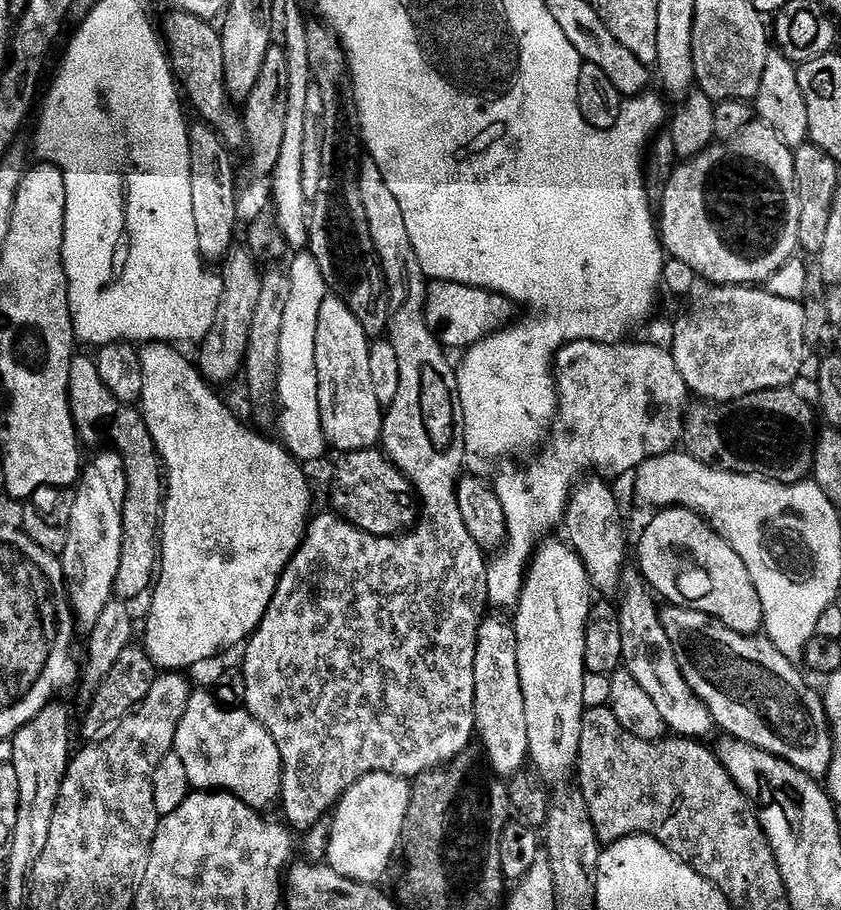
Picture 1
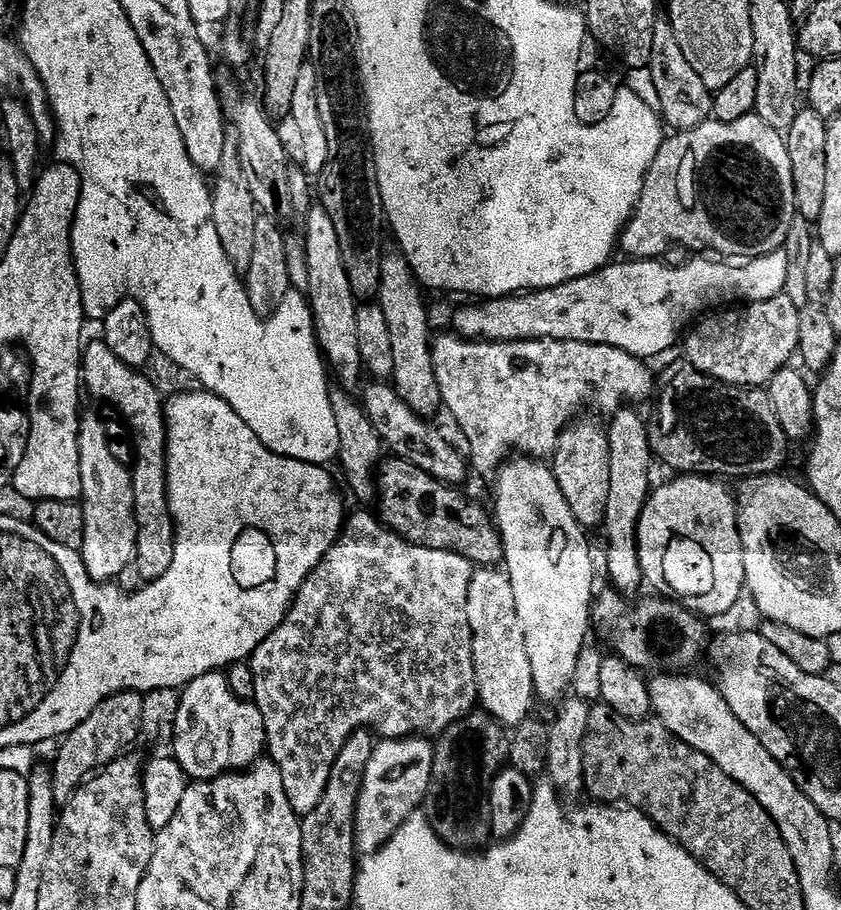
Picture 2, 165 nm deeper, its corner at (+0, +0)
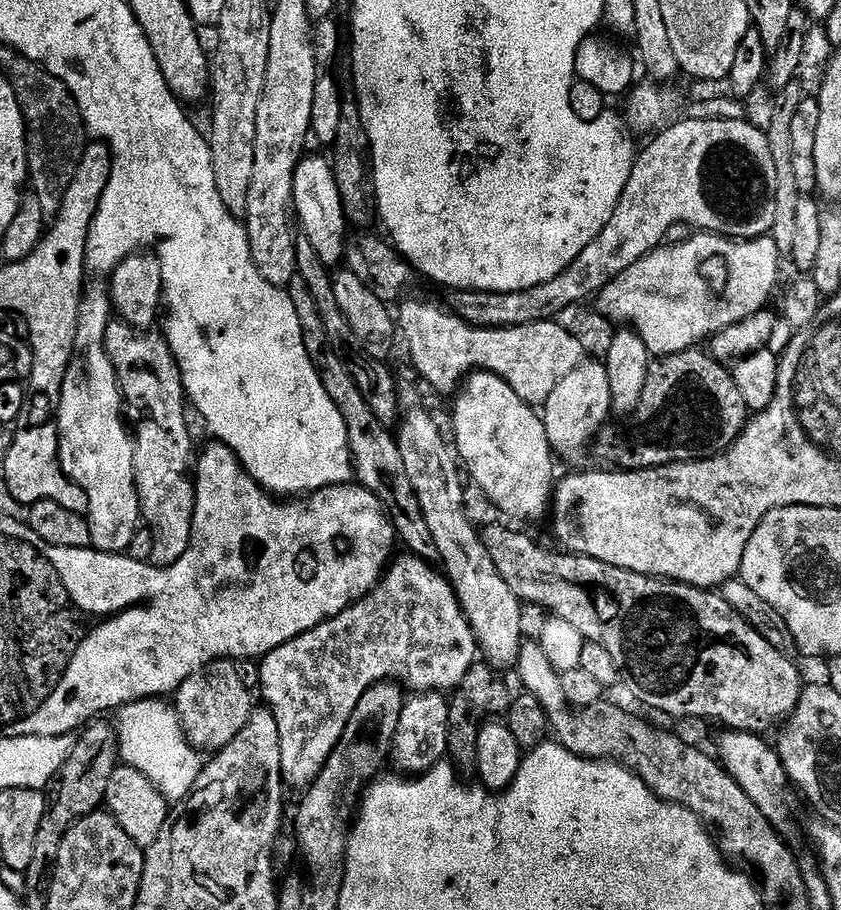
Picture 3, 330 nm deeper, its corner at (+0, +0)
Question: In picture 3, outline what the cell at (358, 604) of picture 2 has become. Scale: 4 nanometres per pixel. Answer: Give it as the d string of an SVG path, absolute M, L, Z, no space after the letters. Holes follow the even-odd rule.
M397 555L389 563L367 596L337 616L321 621L308 632L278 646L259 661L258 692L264 695L263 703L274 714L274 722L278 722L278 738L282 746L280 775L289 789L307 790L320 777L321 770L346 730L346 722L350 722L350 714L354 714L354 706L358 706L358 698L362 698L370 686L381 680L390 680L399 682L405 689L413 688L411 691L416 694L448 694L458 687L473 664L477 663L476 635L464 616L447 575L421 556L403 555Z

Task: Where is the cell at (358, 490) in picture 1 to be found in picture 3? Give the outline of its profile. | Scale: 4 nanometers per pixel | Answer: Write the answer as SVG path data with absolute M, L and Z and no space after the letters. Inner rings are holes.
M488 524L482 528L484 545L490 554L490 559L494 561L494 566L498 574L514 590L516 597L525 605L533 604L536 608L545 608L545 613L566 618L566 622L579 630L585 638L585 641L606 646L610 650L610 658L614 658L616 667L622 673L623 683L628 683L628 688L645 704L648 708L653 708L656 712L665 712L668 716L693 716L696 720L721 720L725 729L734 732L755 732L757 734L768 734L772 727L775 729L785 718L792 715L792 712L798 706L802 683L800 684L800 668L791 659L789 653L774 650L754 626L746 622L737 614L730 605L724 600L723 595L706 588L695 588L689 584L678 584L674 580L661 580L654 576L643 576L630 570L622 570L618 566L610 566L606 562L598 562L589 556L579 554L569 554L564 550L555 550L551 552L548 548L543 548L540 544L535 544L524 532L515 532L512 528L507 528L504 524Z

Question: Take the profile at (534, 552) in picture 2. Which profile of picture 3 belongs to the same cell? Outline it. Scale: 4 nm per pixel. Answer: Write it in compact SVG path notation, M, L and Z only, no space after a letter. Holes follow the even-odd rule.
M473 372L454 399L451 439L463 471L472 475L498 511L516 520L545 519L554 491L554 453L541 413L518 398L506 381L489 372Z

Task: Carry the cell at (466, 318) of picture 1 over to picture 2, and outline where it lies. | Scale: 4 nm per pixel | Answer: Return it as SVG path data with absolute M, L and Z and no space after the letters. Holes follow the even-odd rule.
M783 250L745 259L737 263L740 264L737 268L732 265L735 263L716 260L692 258L688 264L678 266L677 269L668 268L659 259L628 258L623 261L625 264L609 262L596 272L585 272L577 275L575 280L553 288L537 288L523 294L504 294L499 298L469 303L472 304L469 308L457 310L456 317L452 320L453 326L456 327L453 329L461 340L478 340L493 344L505 344L515 340L565 340L614 346L618 350L626 350L626 354L641 358L660 356L675 346L676 335L680 331L683 333L693 323L692 316L700 318L713 310L736 306L741 302L757 304L781 295L784 291L787 256Z

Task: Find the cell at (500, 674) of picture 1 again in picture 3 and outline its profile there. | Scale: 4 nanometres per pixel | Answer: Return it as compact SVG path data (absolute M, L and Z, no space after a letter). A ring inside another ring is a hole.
M399 385L398 408L400 432L395 433L396 445L406 466L406 478L410 478L410 486L414 486L414 494L426 518L426 526L430 526L434 546L438 546L439 563L456 591L456 599L460 601L464 616L476 635L483 659L497 670L515 669L522 643L520 627L524 624L520 617L522 601L510 586L506 586L502 574L498 574L484 545L483 535L472 525L464 509L464 484L460 481L462 468L453 445L446 436L444 441L435 418L420 405L420 392L414 385Z

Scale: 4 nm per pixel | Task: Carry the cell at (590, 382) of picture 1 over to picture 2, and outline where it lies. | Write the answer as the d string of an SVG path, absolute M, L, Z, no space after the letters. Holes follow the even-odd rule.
M449 334L449 336L440 336L437 335L435 337L433 346L432 346L432 361L434 362L434 374L438 378L438 390L440 391L440 398L443 404L443 407L448 408L448 412L450 415L456 419L456 424L460 427L460 432L464 435L464 440L468 443L468 448L472 451L472 456L470 455L470 464L473 469L476 468L481 472L482 475L491 477L493 473L499 469L500 465L505 463L513 454L523 454L529 458L548 458L555 453L556 447L558 446L558 442L560 441L560 436L564 433L565 428L568 427L569 424L573 423L574 417L577 415L576 407L579 406L580 403L584 403L588 408L597 408L600 412L605 412L605 414L611 414L613 412L617 412L620 407L627 405L629 402L636 402L632 400L644 400L648 395L653 395L654 392L654 372L652 374L651 370L647 368L645 361L638 356L631 356L630 354L626 354L626 350L618 350L614 346L606 346L605 344L583 344L582 342L566 342L565 340L515 340L514 342L506 342L505 344L493 344L491 342L481 342L478 340L461 340L459 336L455 334Z

